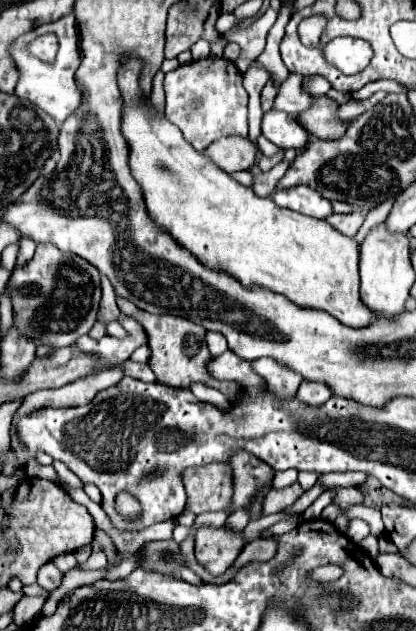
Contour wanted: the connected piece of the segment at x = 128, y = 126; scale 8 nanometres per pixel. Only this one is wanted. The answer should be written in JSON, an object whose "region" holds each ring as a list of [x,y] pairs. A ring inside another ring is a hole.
{"region":[[[124,60],[118,74],[118,84],[126,104],[122,116],[122,132],[130,146],[130,170],[136,182],[142,186],[146,208],[152,220],[164,226],[176,238],[176,242],[180,242],[180,246],[196,254],[200,262],[236,276],[244,286],[258,284],[276,294],[286,296],[290,302],[298,306],[326,310],[350,328],[364,328],[374,318],[378,318],[374,310],[370,310],[360,300],[360,244],[354,238],[340,234],[326,220],[310,218],[294,210],[280,208],[274,204],[272,198],[258,198],[250,188],[232,180],[210,158],[204,158],[202,152],[194,150],[194,146],[184,140],[184,136],[172,122],[168,122],[164,116],[158,116],[154,108],[148,110],[148,102],[138,88],[140,68],[140,60]]]}

